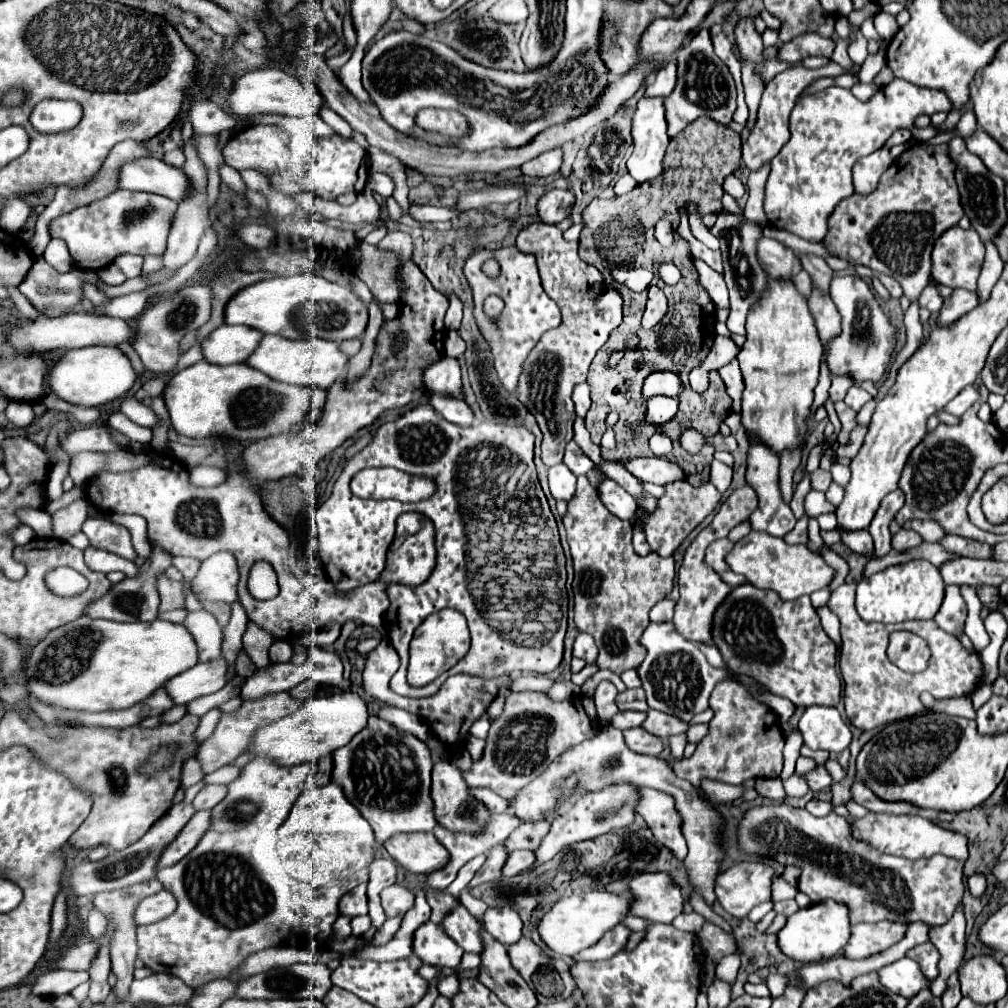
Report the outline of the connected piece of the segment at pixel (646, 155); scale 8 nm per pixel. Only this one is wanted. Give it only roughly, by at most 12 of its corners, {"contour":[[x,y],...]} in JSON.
{"contour":[[642,97],[632,119],[636,183],[662,175],[670,143],[662,97]]}

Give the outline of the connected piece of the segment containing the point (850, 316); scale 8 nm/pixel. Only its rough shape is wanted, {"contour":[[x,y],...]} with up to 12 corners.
{"contour":[[858,275],[834,277],[832,375],[884,379],[894,327]]}

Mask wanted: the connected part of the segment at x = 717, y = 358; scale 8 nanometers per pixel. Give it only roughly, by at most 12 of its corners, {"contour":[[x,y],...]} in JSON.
{"contour":[[718,335],[706,361],[712,369],[724,367],[740,353],[740,347]]}

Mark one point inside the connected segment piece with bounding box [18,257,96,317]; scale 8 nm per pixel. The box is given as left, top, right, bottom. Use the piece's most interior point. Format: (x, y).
(52, 293)

